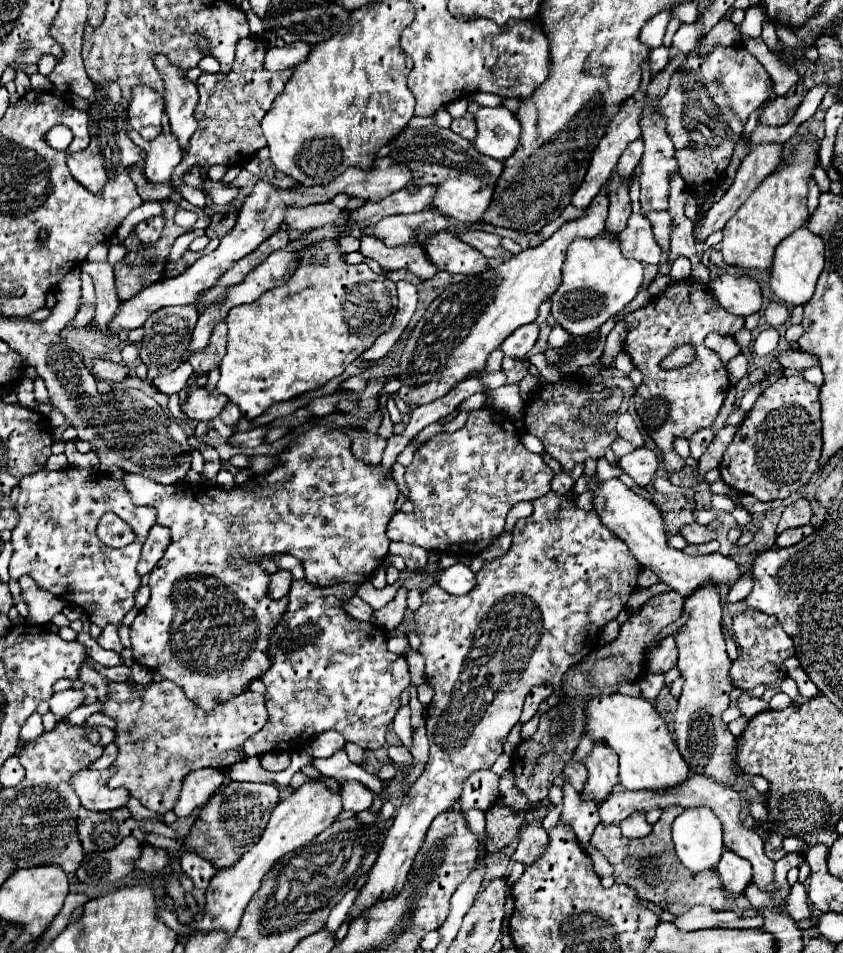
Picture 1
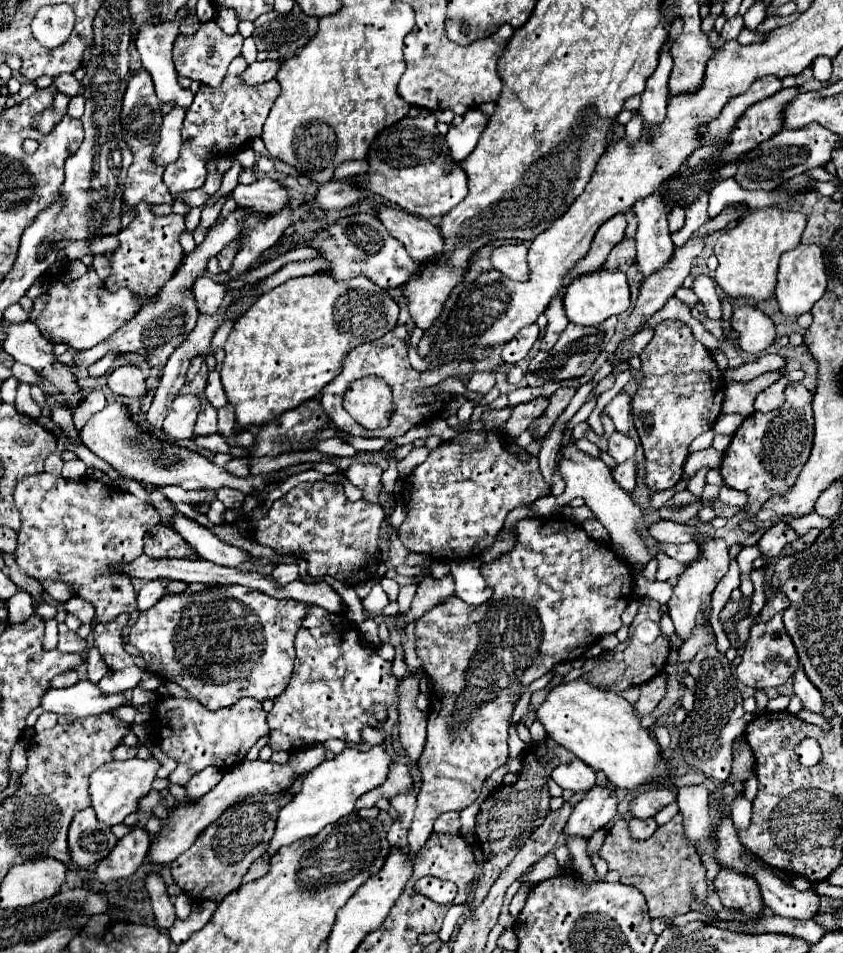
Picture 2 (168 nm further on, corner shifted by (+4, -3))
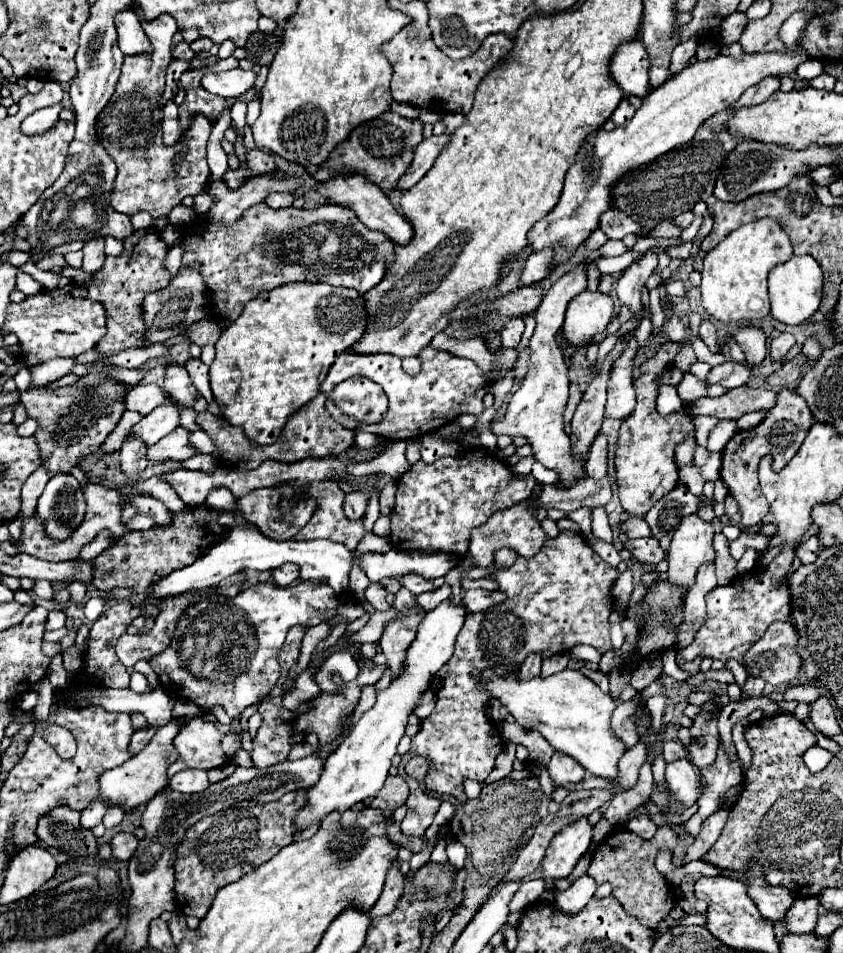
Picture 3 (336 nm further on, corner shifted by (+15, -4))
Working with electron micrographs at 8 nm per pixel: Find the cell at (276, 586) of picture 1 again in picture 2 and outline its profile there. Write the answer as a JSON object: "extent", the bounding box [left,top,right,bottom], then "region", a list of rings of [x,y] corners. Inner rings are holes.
{"extent":[272,564,298,584],"region":[[[278,564],[272,572],[274,580],[278,584],[288,584],[288,582],[294,582],[298,580],[298,566],[296,564]]]}

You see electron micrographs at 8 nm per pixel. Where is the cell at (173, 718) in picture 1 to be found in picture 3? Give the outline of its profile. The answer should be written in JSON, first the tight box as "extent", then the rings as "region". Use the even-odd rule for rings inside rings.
{"extent":[167,717,243,779],"region":[[[199,717],[187,721],[187,723],[179,729],[177,737],[173,739],[173,745],[175,745],[177,753],[179,753],[179,757],[177,757],[177,761],[167,769],[167,777],[171,779],[175,773],[179,773],[179,771],[183,771],[183,769],[203,769],[203,771],[209,771],[209,769],[217,769],[217,767],[227,765],[227,763],[233,759],[233,755],[241,749],[241,737],[243,737],[243,731],[241,731],[239,725],[235,725],[231,733],[219,733],[213,723],[203,721],[203,719],[199,719]]]}

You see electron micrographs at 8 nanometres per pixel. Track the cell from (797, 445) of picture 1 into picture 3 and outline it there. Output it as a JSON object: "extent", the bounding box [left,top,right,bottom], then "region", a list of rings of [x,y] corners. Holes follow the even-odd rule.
{"extent":[721,387,811,527],"region":[[[785,387],[777,395],[777,405],[767,411],[765,419],[749,429],[749,431],[737,431],[733,439],[723,449],[723,463],[721,463],[721,479],[725,487],[729,489],[729,495],[737,501],[739,513],[741,513],[741,525],[753,527],[759,525],[761,519],[767,515],[769,505],[765,499],[759,499],[759,481],[757,481],[757,467],[761,457],[773,455],[773,471],[781,471],[789,459],[799,451],[809,427],[811,427],[811,411],[805,403],[805,399],[795,393],[793,389]]]}

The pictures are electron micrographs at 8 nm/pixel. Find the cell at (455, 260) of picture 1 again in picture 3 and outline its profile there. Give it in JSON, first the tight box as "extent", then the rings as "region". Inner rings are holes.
{"extent":[319,175,413,245],"region":[[[337,175],[337,179],[331,179],[329,183],[321,183],[319,193],[335,201],[337,205],[353,209],[359,221],[363,221],[369,229],[387,235],[395,245],[407,245],[413,239],[413,225],[389,203],[389,197],[385,193],[377,191],[377,187],[361,179],[361,175]]]}

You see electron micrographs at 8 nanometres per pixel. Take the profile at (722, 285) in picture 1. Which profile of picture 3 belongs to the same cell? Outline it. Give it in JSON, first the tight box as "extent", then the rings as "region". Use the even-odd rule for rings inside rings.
{"extent":[733,325,767,363],"region":[[[743,325],[735,329],[733,339],[737,345],[743,349],[747,363],[761,363],[767,355],[767,337],[763,329],[753,327],[753,325]]]}

